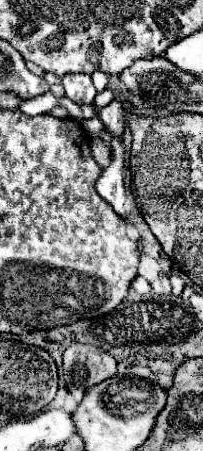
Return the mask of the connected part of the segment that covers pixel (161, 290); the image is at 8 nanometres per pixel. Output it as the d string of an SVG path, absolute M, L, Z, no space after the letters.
M162 276L153 283L152 285L152 291L156 293L157 295L169 295L171 294L172 287L169 281L169 277Z

